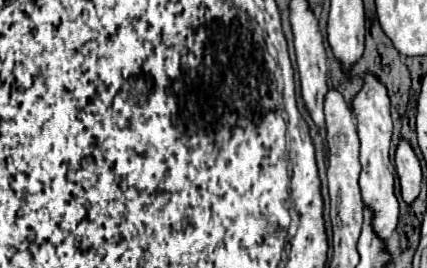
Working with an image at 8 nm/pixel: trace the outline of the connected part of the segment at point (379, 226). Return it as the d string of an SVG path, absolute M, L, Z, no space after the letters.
M365 77L365 85L361 89L361 93L355 97L353 101L353 113L357 117L357 131L359 131L359 139L361 139L361 195L363 195L363 203L365 207L373 213L371 215L371 227L375 231L375 235L383 241L389 243L395 227L397 227L397 219L399 219L399 201L393 193L393 167L389 161L389 145L391 145L391 113L389 113L389 97L385 87L375 79L375 77Z

